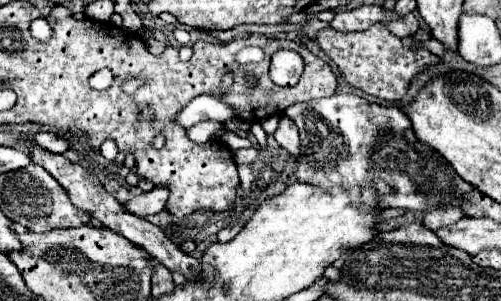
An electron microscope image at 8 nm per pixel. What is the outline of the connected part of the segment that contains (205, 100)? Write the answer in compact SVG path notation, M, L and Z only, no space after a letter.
M228 72L224 78L222 78L222 84L220 84L220 90L222 92L216 92L216 94L202 94L198 98L194 98L178 116L176 116L176 122L182 124L184 128L190 128L198 122L204 122L204 120L216 120L216 122L228 122L234 118L234 108L230 108L230 104L224 102L224 90L230 88L230 84L234 82L232 78L232 72Z

